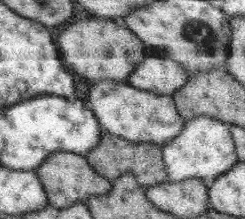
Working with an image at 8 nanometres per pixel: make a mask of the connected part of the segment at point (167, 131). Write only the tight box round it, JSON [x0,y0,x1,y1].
[88,81,186,145]

